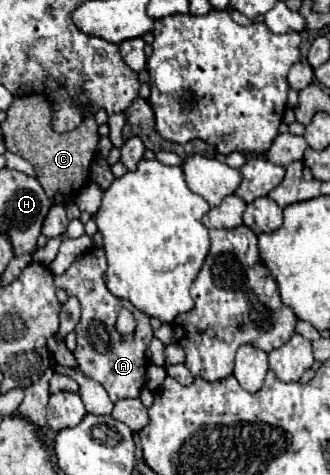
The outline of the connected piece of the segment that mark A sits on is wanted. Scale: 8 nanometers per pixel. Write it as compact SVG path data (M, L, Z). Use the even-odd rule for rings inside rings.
M93 247L81 259L77 259L63 275L55 277L55 285L65 289L67 295L73 295L81 303L81 321L75 327L77 333L77 347L73 351L75 359L79 361L79 369L99 381L105 391L109 393L111 401L119 401L125 397L139 397L145 385L145 371L147 371L147 349L153 341L153 329L149 317L135 309L129 301L115 297L105 285L105 269L107 259L103 247ZM121 309L129 309L137 321L137 327L129 335L121 335L115 327L117 315Z

